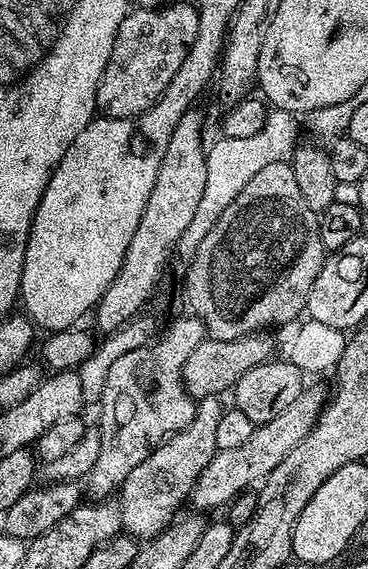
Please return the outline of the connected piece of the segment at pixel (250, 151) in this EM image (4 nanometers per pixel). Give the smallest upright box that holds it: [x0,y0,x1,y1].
[177,108,297,262]

